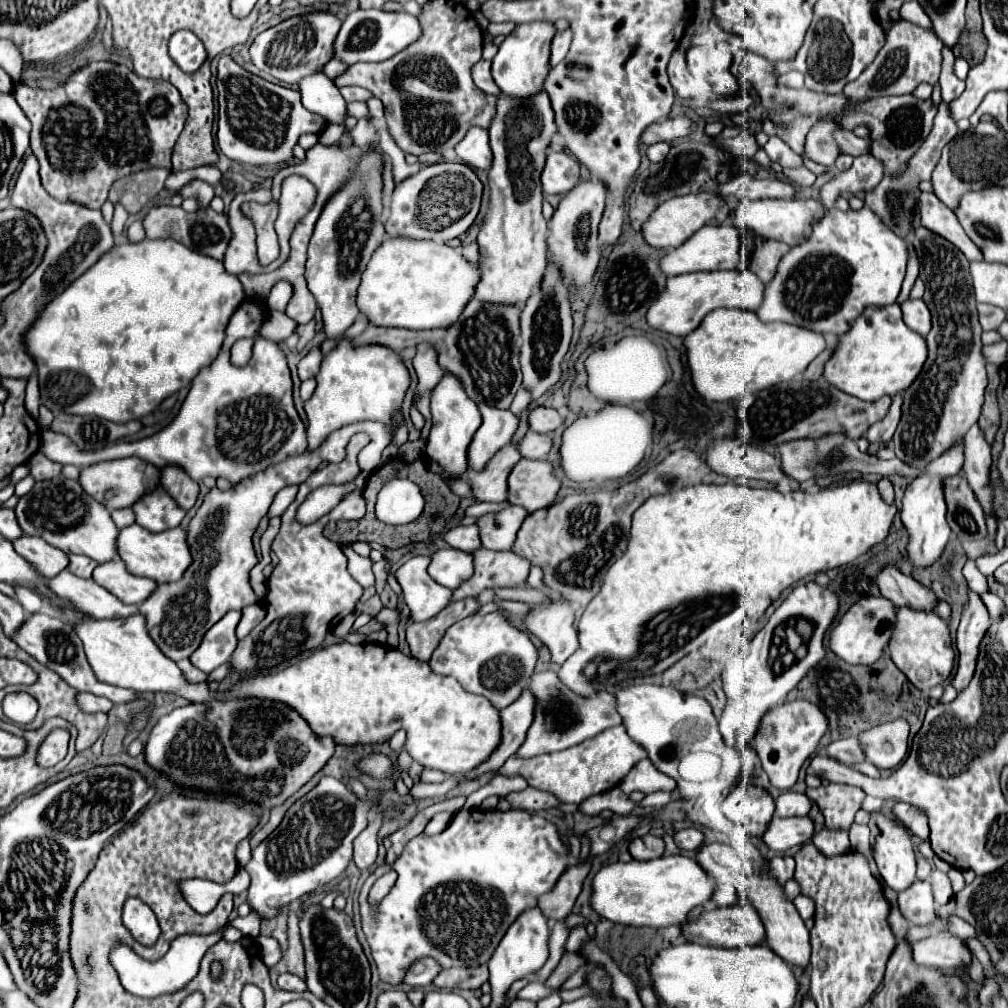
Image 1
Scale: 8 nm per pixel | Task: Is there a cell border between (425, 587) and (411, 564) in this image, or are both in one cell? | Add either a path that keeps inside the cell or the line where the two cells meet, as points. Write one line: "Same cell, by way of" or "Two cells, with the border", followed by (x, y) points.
Same cell, by way of (422, 588)

